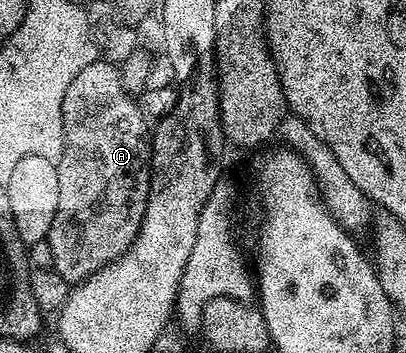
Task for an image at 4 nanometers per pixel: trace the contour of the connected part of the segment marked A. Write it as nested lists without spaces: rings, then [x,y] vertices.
[[[95,59],[88,67],[84,67],[83,71],[80,71],[80,74],[76,75],[69,83],[62,100],[62,155],[56,162],[59,177],[59,203],[55,217],[51,221],[50,231],[45,237],[45,241],[49,245],[49,260],[54,260],[54,265],[52,265],[53,272],[61,275],[67,283],[81,283],[85,281],[86,278],[91,277],[96,271],[100,271],[105,265],[112,263],[120,255],[124,255],[124,251],[128,251],[128,247],[136,239],[138,228],[142,226],[144,211],[146,210],[148,195],[150,194],[152,137],[148,129],[146,133],[146,124],[148,124],[146,114],[138,106],[137,100],[125,89],[121,72],[115,64],[103,59]]]

